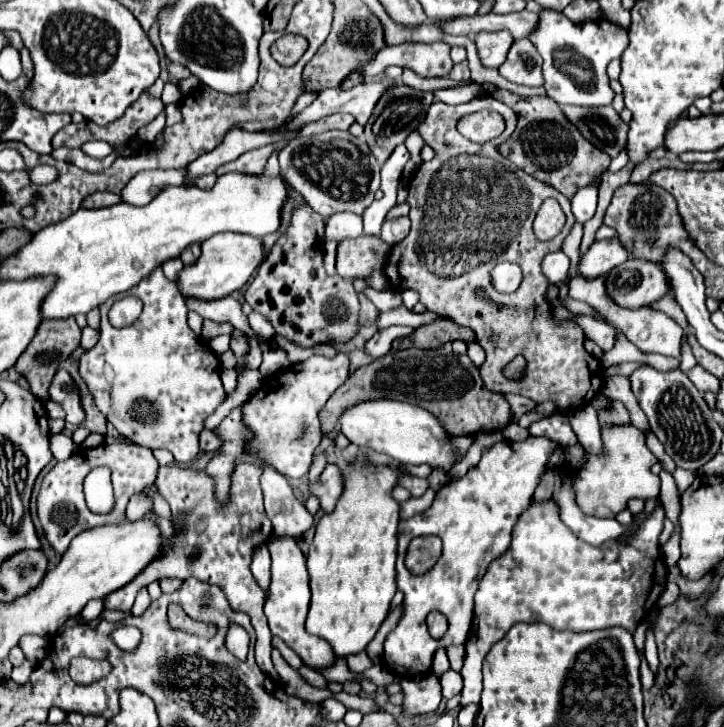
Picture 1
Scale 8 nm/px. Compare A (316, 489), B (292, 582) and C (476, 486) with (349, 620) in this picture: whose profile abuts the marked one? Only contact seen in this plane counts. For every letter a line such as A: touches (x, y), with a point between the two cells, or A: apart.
A: touches (341, 492)
B: touches (308, 611)
C: touches (397, 554)

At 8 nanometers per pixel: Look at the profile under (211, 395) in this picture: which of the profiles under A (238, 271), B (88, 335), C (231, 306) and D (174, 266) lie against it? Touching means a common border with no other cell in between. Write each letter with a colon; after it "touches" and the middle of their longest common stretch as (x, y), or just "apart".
A: touches (180, 291)
B: touches (95, 342)
C: touches (186, 305)
D: touches (166, 277)

